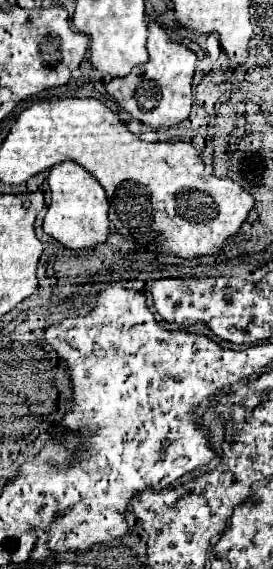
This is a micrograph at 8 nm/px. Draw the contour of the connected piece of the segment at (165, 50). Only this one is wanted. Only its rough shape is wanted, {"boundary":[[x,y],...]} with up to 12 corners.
{"boundary":[[148,23],[148,61],[106,91],[136,121],[172,127],[192,107],[196,53]]}

